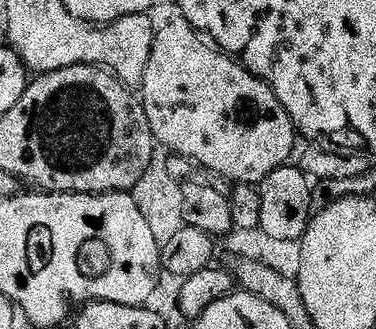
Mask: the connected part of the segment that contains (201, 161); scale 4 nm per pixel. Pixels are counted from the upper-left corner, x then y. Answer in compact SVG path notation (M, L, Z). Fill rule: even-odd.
M182 18L156 31L141 99L156 141L164 143L174 155L194 161L200 169L208 168L236 185L262 184L273 170L290 161L287 159L295 148L296 126L271 87L208 43Z

